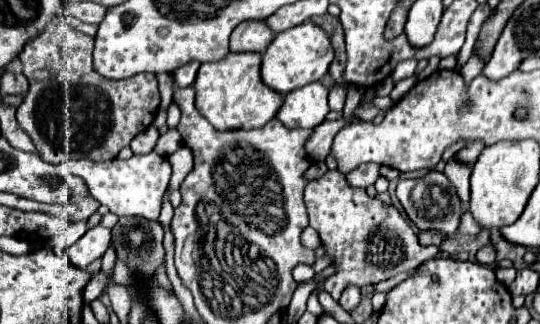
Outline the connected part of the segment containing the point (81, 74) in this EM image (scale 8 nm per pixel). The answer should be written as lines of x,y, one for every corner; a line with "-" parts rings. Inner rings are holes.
55,17
45,31
29,41
21,51
19,59
23,63
23,75
29,79
29,91
23,103
17,107
17,123
31,137
43,161
59,165
69,159
93,159
107,161
115,159
117,153
131,143
131,139
145,131
155,119
161,95
157,89
157,79
153,73
139,73
125,81
109,81
93,69
93,37
75,31
67,25
65,17

